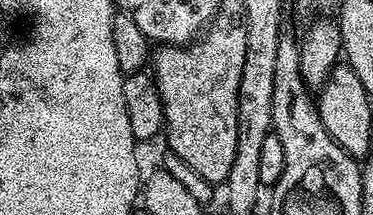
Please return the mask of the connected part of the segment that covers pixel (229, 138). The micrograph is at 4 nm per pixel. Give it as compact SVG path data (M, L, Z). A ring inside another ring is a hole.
M246 25L239 26L215 26L202 35L201 40L196 40L185 46L165 46L160 45L159 50L153 54L153 77L159 95L163 101L163 120L165 123L165 139L167 138L166 149L170 153L181 156L181 160L185 160L185 164L189 164L189 168L194 168L200 176L205 176L205 180L209 180L213 184L226 183L229 172L233 172L233 160L237 160L237 96L241 88L241 68L245 68L245 48L247 44L247 28Z

